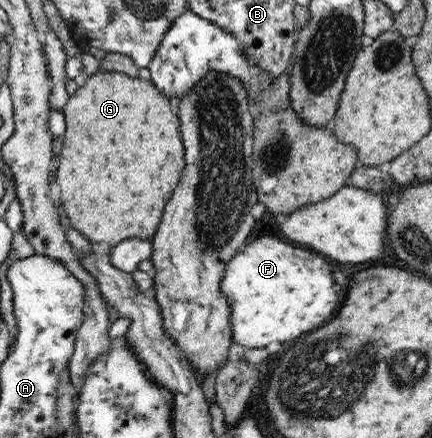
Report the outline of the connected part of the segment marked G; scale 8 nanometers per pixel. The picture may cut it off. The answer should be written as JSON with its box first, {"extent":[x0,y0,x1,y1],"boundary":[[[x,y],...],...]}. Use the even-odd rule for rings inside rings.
{"extent":[55,71,186,248],"boundary":[[[99,71],[80,83],[80,88],[72,95],[63,110],[67,116],[69,131],[67,131],[67,141],[65,141],[63,155],[59,155],[61,157],[61,167],[59,167],[59,161],[57,161],[55,176],[56,181],[61,183],[61,187],[63,187],[63,201],[65,201],[69,217],[73,219],[73,225],[93,243],[104,242],[109,244],[111,248],[119,242],[129,239],[129,237],[141,237],[141,239],[151,240],[158,231],[162,221],[163,209],[165,209],[169,197],[173,195],[173,191],[178,187],[177,183],[181,179],[181,171],[184,171],[186,163],[185,159],[183,159],[185,143],[181,141],[181,124],[179,123],[178,115],[171,111],[170,100],[161,94],[161,91],[154,86],[151,80],[131,77],[120,72]]]}

